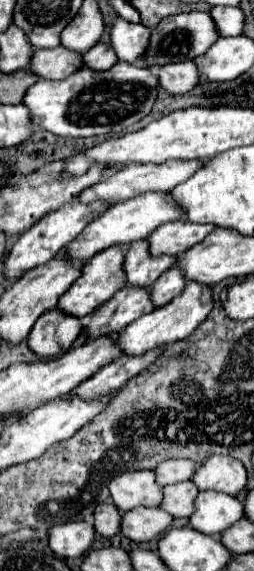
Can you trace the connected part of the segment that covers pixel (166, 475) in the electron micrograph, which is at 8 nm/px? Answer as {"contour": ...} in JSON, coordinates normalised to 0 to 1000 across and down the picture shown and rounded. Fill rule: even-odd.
{"contour":[[[654,804],[646,811],[614,814],[606,828],[614,828],[614,846],[669,849],[669,846],[709,846],[756,835],[764,828],[764,811],[740,804]]]}

